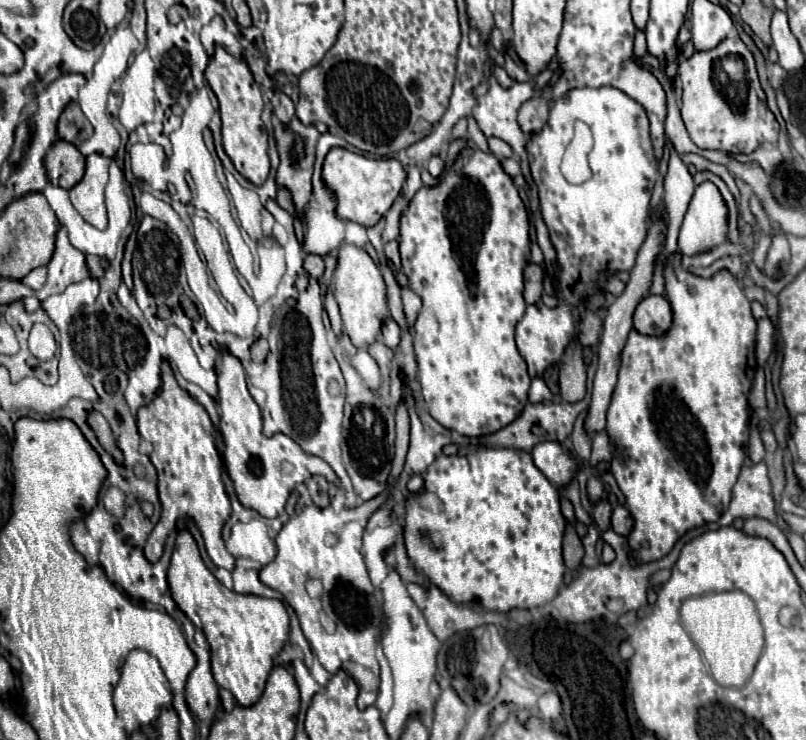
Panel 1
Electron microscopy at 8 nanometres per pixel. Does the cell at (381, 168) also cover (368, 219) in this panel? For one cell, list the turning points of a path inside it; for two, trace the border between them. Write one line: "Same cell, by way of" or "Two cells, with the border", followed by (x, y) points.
Same cell, by way of (367, 194)

